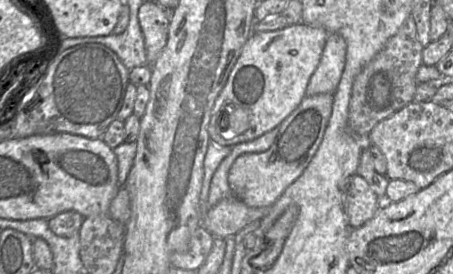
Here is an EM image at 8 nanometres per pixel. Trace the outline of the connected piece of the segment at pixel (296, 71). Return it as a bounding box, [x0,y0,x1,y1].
[207,22,327,147]

